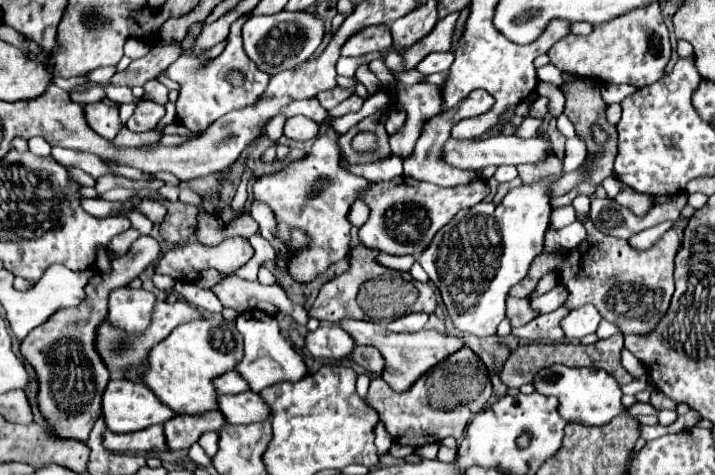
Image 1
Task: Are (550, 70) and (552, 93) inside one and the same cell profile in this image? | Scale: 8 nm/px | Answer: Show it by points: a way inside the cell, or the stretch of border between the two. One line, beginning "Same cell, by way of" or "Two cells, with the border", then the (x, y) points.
Two cells, with the border (538, 81), (548, 82), (550, 84), (554, 84), (555, 86), (560, 87)

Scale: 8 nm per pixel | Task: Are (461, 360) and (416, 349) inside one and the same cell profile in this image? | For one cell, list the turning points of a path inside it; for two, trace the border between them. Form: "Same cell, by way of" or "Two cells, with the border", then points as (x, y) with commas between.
Two cells, with the border (382, 377), (386, 385), (389, 385), (395, 392), (399, 394), (405, 393), (433, 366), (440, 364), (445, 358), (464, 348), (464, 346)

